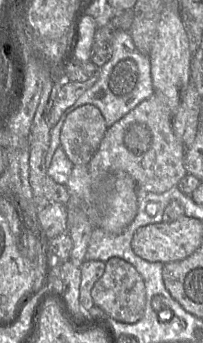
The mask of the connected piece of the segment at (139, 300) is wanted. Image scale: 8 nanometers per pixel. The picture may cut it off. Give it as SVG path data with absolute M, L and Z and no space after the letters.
M119 257L105 262L103 275L95 282L91 290L94 305L118 322L136 323L143 315L145 307L145 285L136 268Z

